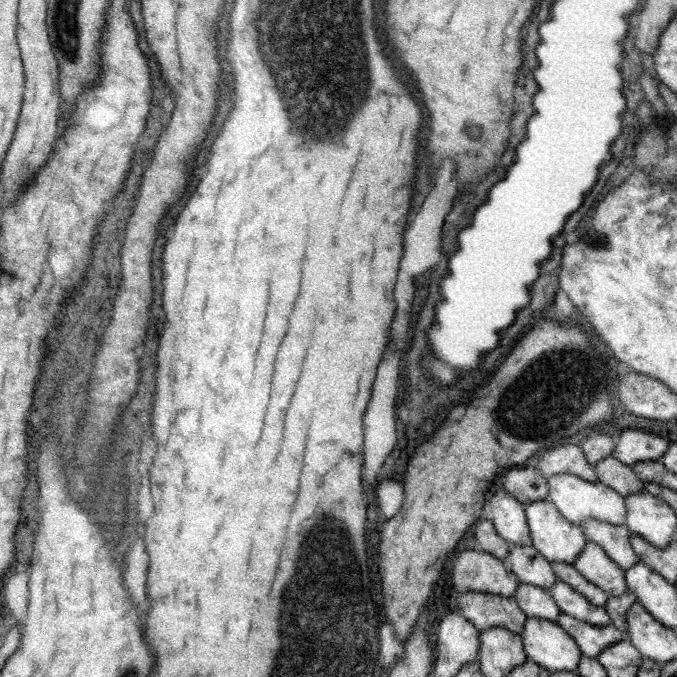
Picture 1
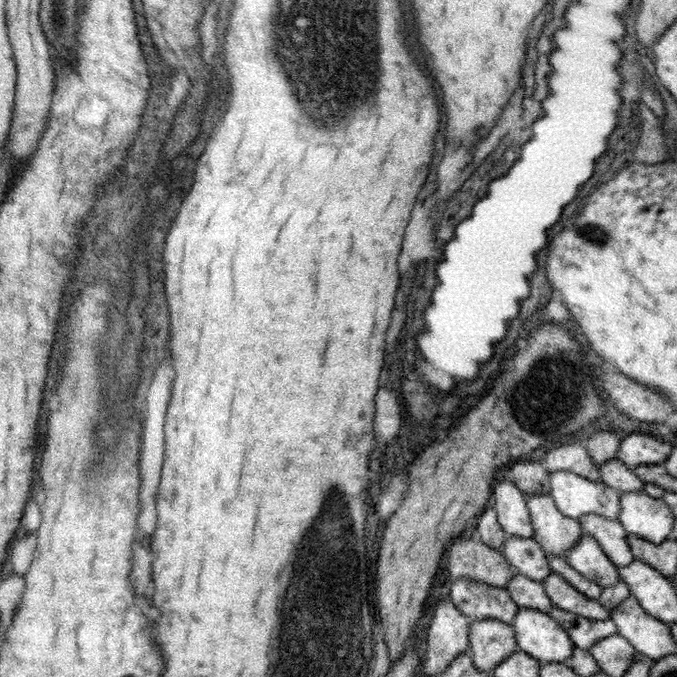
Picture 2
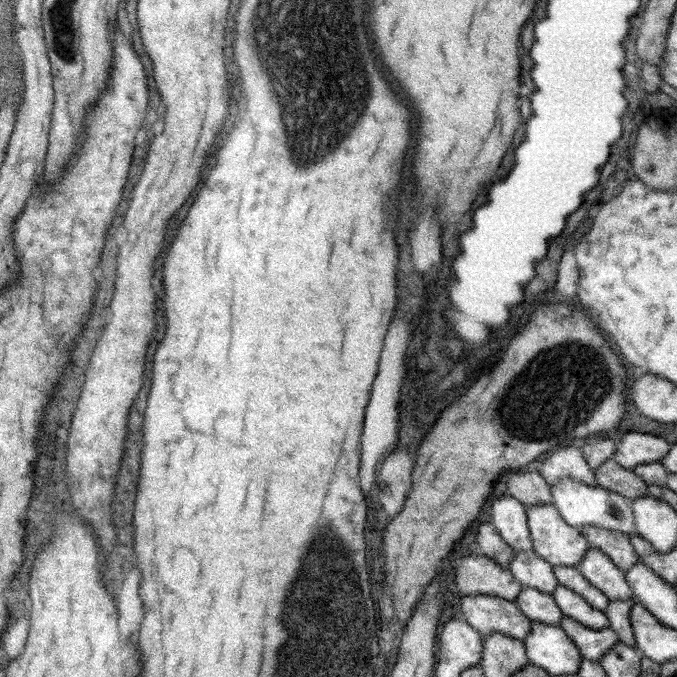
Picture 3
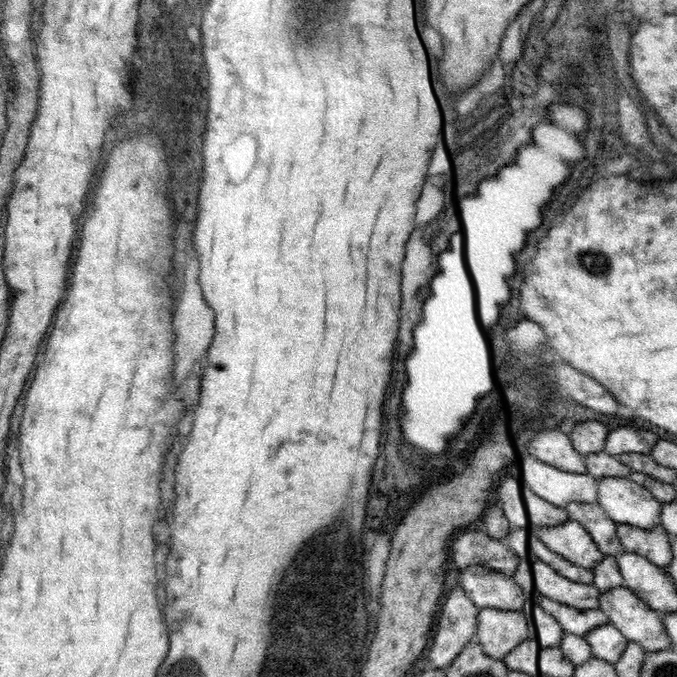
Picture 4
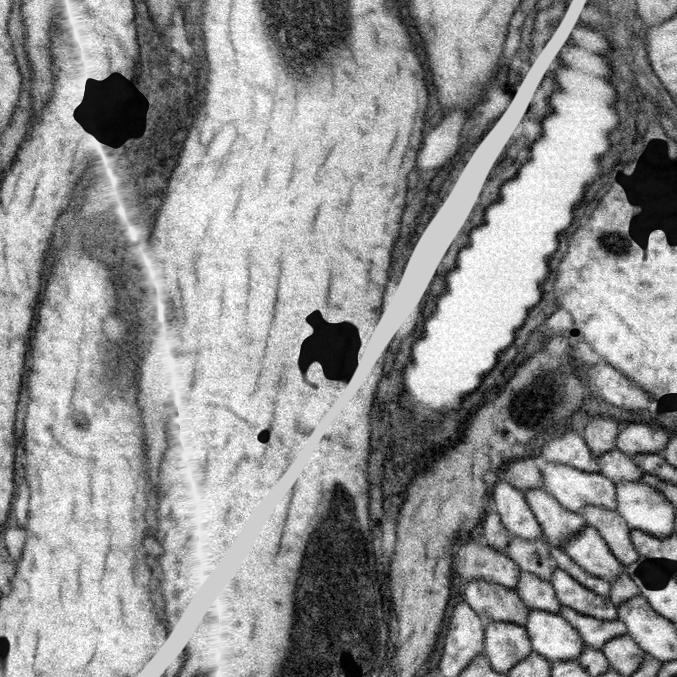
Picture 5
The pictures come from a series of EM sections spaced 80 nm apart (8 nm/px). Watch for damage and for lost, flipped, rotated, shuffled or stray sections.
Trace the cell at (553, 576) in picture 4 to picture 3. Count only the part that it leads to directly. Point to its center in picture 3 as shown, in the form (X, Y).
(572, 605)

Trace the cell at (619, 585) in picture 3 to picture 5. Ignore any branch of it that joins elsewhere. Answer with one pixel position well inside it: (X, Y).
(588, 549)

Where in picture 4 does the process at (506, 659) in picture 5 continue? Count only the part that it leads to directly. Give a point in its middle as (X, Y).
(499, 631)

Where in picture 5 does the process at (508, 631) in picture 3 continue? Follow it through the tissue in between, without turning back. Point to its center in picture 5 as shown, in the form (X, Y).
(491, 602)

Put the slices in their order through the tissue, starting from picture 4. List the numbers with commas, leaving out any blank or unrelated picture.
4, 5, 2, 1, 3

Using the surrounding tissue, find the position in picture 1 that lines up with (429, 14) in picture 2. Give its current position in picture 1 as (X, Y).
(415, 4)

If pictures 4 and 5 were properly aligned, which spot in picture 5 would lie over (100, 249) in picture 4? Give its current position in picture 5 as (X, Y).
(72, 242)

